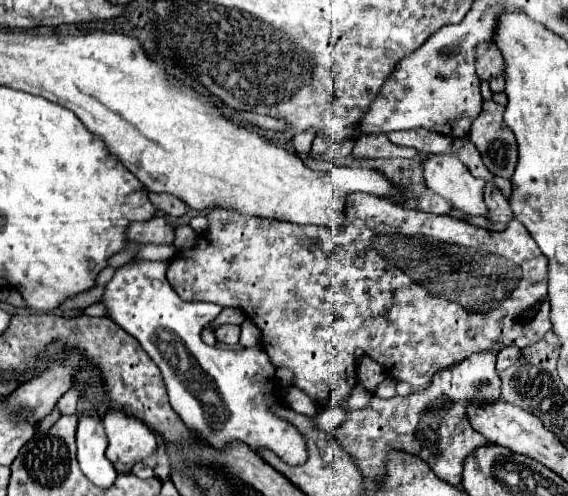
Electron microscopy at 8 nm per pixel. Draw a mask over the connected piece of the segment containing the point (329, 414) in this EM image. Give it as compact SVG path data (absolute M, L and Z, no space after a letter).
M331 407L331 409L325 409L323 413L319 413L315 419L319 423L319 429L337 431L337 427L341 427L341 419L345 419L345 411L341 407Z

